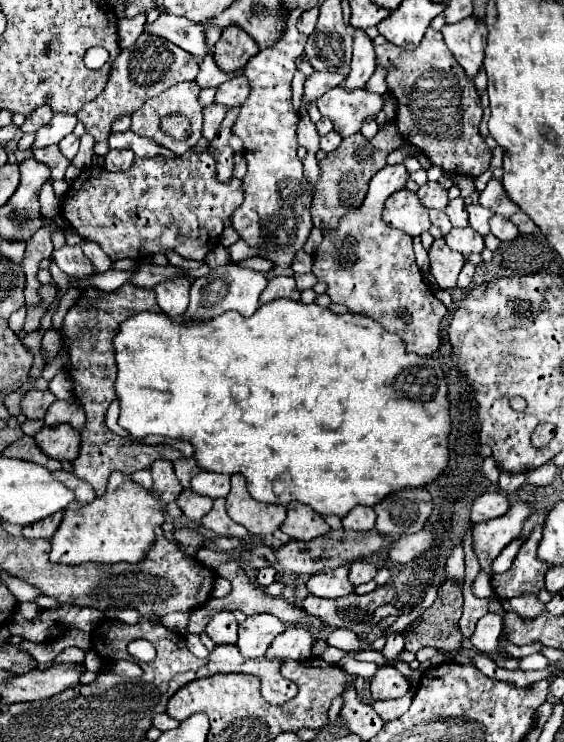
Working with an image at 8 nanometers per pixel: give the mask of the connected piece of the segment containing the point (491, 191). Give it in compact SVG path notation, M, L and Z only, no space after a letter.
M491 179L487 183L487 187L481 191L479 203L487 209L491 209L493 213L499 213L503 217L511 217L515 211L519 211L519 207L505 195L505 189L501 185L499 179Z

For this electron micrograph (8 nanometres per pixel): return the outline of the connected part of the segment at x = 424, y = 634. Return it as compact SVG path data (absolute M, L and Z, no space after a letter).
M445 581L439 587L439 593L437 593L437 599L433 601L433 605L429 609L425 609L423 615L405 629L405 633L403 633L405 649L413 651L413 653L417 653L423 647L435 647L439 651L459 649L459 645L461 645L461 631L459 631L461 613L463 613L463 593L453 581Z

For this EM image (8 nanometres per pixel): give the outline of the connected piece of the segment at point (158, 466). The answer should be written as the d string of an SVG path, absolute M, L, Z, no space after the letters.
M159 459L151 465L151 473L153 473L153 493L157 495L157 499L167 505L171 501L177 499L177 495L183 491L181 483L177 481L175 473L173 473L173 465L167 459Z

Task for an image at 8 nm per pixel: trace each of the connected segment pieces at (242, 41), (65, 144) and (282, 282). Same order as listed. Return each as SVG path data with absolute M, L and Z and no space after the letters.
M229 25L223 29L221 39L213 45L213 59L223 71L237 71L243 69L257 51L257 43L241 27Z
M71 133L71 135L67 135L67 137L59 143L59 149L61 149L61 153L71 161L71 159L77 155L77 151L79 151L79 139Z
M273 277L273 279L269 279L265 291L261 293L261 303L269 303L269 301L275 301L275 299L281 299L281 297L299 301L301 293L297 291L293 277Z

